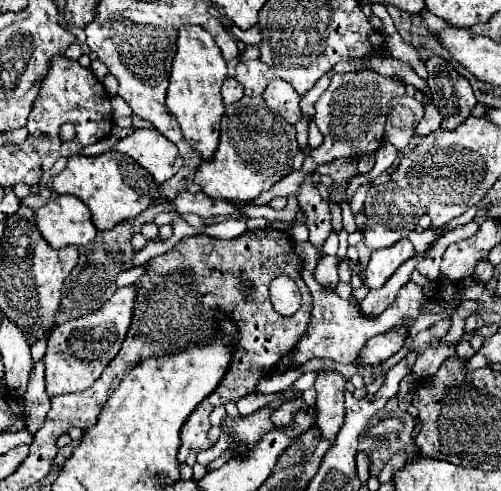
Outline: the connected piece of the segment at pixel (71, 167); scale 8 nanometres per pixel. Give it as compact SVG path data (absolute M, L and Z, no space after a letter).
M108 151L96 157L70 157L68 167L52 179L52 189L58 195L74 195L86 203L92 213L92 223L98 231L110 231L118 223L134 219L160 195L158 185L154 179L150 179L148 171L118 151Z

